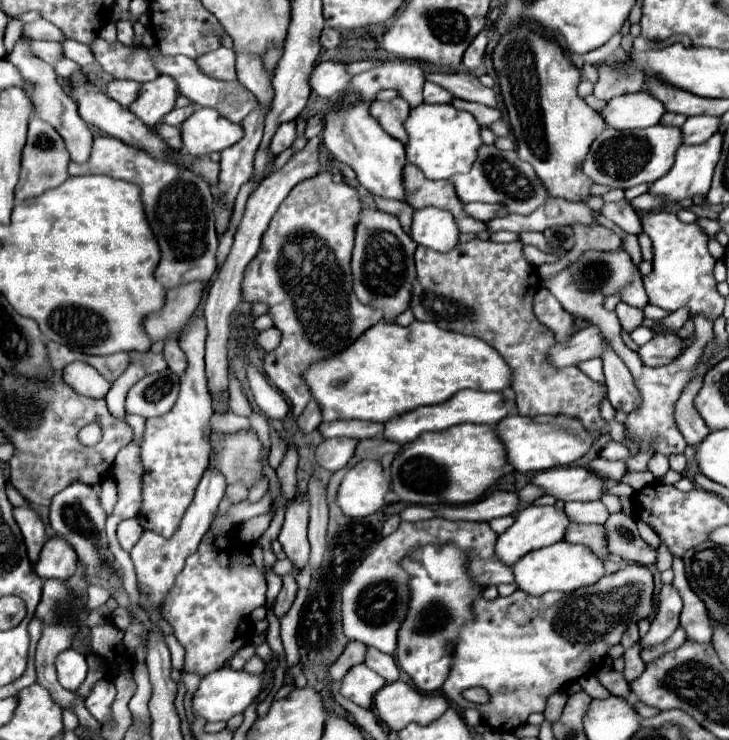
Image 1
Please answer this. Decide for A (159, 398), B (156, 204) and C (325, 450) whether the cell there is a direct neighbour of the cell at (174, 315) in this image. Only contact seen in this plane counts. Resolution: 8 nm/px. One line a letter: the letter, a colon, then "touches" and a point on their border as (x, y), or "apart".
A: apart
B: touches (187, 283)
C: apart

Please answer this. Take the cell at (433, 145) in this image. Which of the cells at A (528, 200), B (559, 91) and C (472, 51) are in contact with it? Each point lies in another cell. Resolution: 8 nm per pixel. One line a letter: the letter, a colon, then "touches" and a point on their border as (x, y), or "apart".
A: touches (471, 164)
B: apart
C: apart

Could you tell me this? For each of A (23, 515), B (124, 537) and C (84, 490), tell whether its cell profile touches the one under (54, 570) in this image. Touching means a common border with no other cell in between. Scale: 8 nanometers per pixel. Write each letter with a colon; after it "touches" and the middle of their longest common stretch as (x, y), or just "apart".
A: touches (41, 549)
B: apart
C: touches (69, 543)

